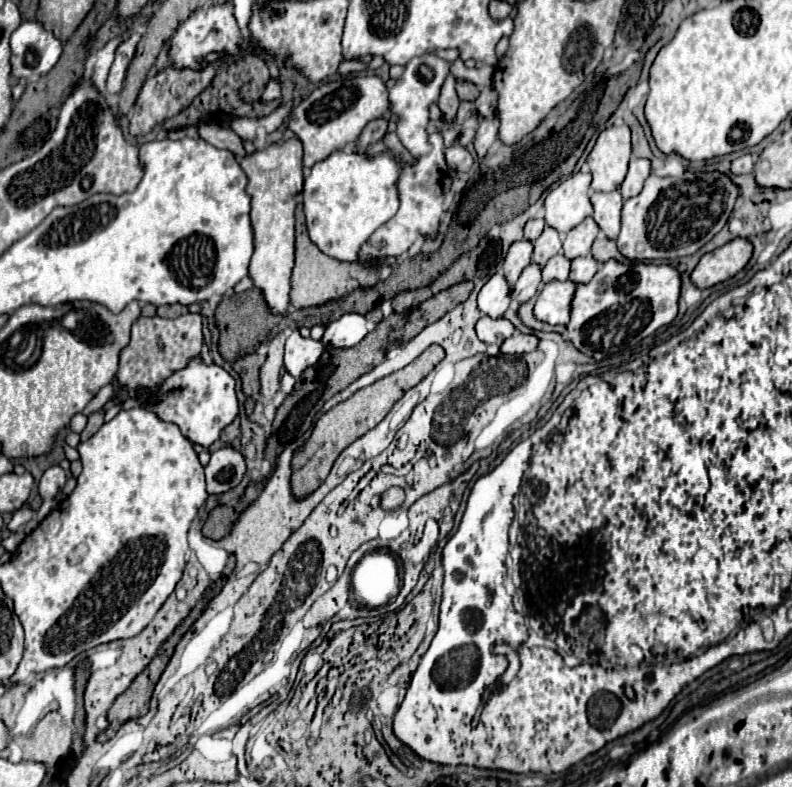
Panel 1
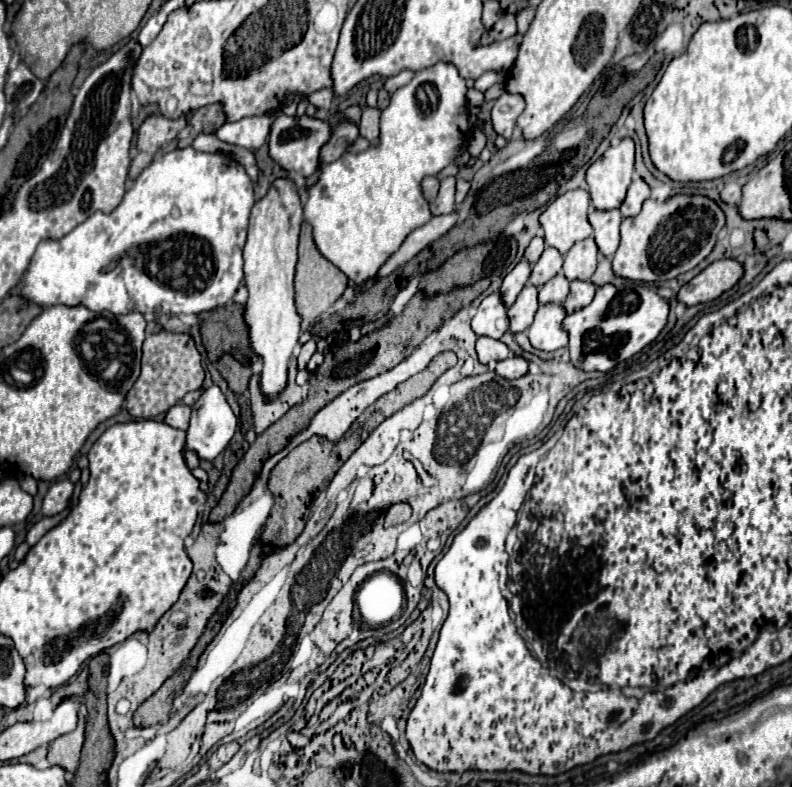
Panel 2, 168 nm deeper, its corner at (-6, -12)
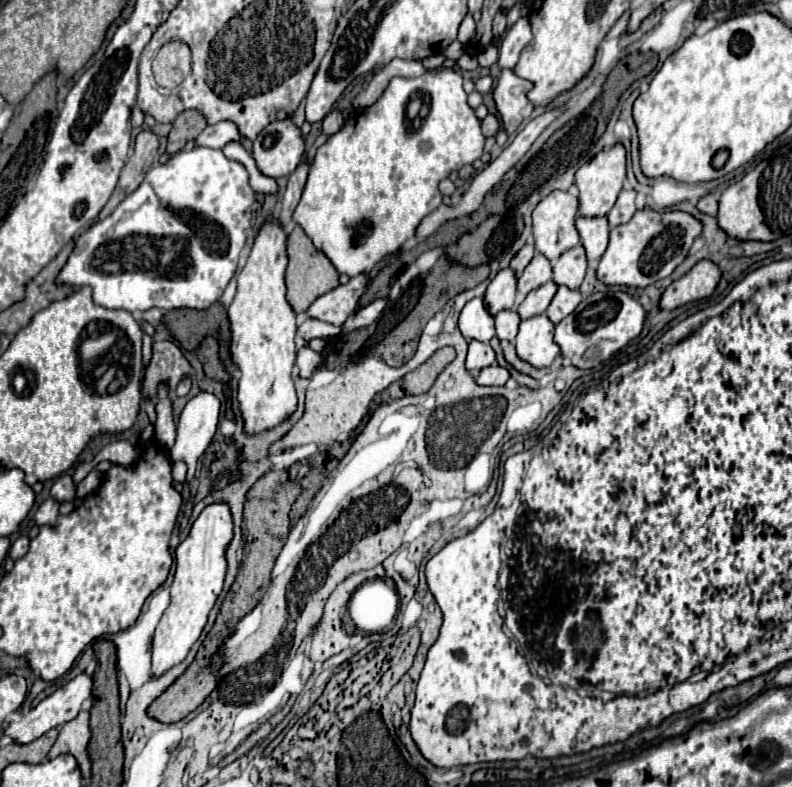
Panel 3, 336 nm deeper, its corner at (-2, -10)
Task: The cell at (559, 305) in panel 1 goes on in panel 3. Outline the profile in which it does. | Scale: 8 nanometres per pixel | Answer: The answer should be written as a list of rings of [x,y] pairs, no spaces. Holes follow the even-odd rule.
[[[546,314],[522,320],[514,344],[518,358],[534,368],[550,366],[560,354],[560,348],[554,344],[552,336],[554,324],[548,320]]]

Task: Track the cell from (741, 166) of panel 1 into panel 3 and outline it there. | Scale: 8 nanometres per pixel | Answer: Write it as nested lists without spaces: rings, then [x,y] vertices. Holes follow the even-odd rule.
[[[708,194],[708,196],[704,196],[704,198],[700,198],[700,200],[696,202],[696,208],[698,208],[702,214],[714,216],[716,210],[718,210],[718,198],[716,198],[714,194]]]

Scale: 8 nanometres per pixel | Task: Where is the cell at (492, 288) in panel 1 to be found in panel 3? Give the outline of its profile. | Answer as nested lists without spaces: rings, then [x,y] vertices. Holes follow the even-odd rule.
[[[472,298],[460,312],[458,328],[464,338],[472,338],[478,342],[490,342],[494,338],[494,318],[484,308],[482,298]]]

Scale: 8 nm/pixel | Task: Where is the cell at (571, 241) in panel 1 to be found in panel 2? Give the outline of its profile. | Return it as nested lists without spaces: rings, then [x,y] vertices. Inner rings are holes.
[[[586,238],[576,242],[570,252],[564,258],[564,268],[562,274],[568,280],[590,280],[594,270],[596,270],[596,260],[598,260],[598,248],[594,238]]]

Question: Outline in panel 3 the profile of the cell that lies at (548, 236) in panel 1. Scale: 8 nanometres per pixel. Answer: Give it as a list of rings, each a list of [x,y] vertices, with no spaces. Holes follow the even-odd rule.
[[[536,252],[532,262],[526,266],[524,274],[518,278],[518,292],[528,294],[530,290],[546,284],[548,280],[552,280],[552,266],[548,258],[544,258],[544,254]]]

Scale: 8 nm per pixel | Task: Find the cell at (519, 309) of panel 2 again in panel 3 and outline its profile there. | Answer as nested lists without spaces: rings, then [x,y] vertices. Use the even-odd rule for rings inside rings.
[[[502,310],[494,316],[496,320],[496,336],[498,340],[514,340],[516,338],[516,330],[520,324],[520,318],[514,310]]]

